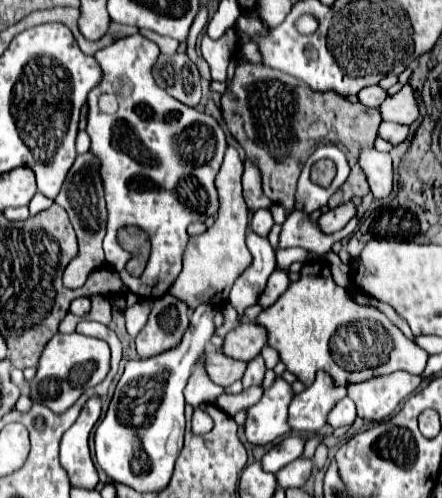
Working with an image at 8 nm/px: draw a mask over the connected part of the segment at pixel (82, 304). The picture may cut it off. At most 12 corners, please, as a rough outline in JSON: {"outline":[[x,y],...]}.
{"outline":[[79,297],[71,303],[71,313],[85,317],[91,311],[91,299]]}

